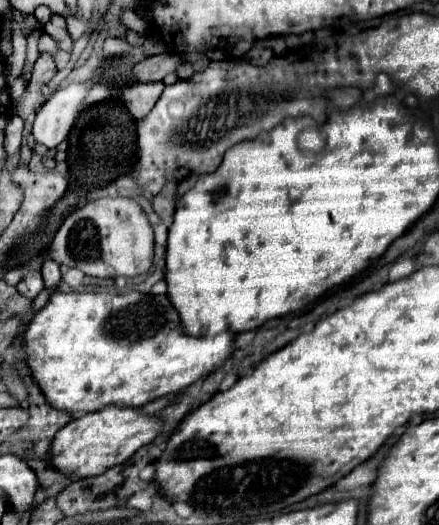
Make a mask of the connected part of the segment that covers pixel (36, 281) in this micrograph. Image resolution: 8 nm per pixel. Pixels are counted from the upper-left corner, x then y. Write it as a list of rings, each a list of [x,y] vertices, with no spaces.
[[[27,272],[25,278],[17,284],[17,290],[21,296],[29,298],[29,300],[35,300],[37,294],[43,290],[43,278],[39,272]]]

